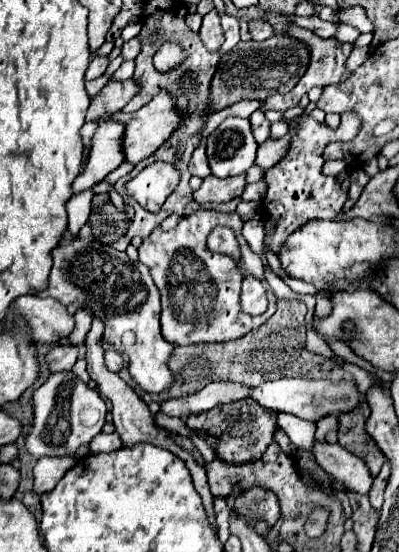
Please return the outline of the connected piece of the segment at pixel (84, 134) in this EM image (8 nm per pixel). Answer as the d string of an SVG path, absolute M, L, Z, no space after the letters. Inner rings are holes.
M91 121L91 123L85 123L83 129L81 129L81 141L83 141L83 165L87 163L87 149L91 149L91 137L97 129L97 121Z

